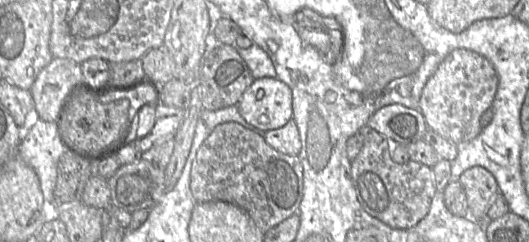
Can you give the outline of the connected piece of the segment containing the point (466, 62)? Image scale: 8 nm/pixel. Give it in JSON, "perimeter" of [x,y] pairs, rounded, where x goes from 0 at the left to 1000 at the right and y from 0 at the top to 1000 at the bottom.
{"perimeter":[[[877,198],[853,211],[803,347],[796,405],[798,463],[809,533],[862,603],[900,570],[911,541],[909,479],[934,417],[941,314],[915,231]]]}

